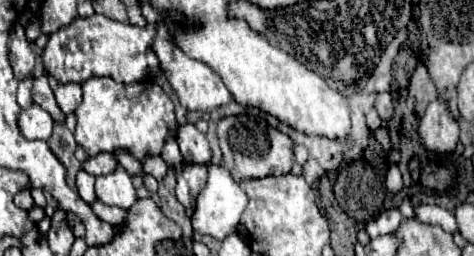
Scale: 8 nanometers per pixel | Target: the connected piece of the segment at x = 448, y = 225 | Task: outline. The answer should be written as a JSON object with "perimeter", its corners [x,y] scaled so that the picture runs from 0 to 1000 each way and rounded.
{"perimeter":[[[882,805],[878,813],[878,859],[899,867],[899,875],[924,875],[932,883],[932,898],[962,914],[966,906],[966,867],[962,844],[928,805]]]}

